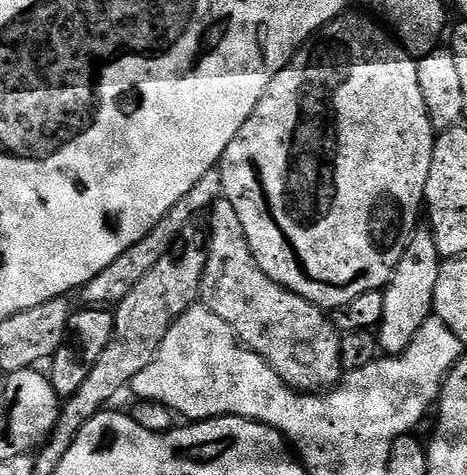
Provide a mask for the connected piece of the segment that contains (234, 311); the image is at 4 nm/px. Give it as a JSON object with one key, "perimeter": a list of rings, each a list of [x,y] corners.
{"perimeter":[[[220,198],[209,209],[205,227],[207,261],[203,274],[202,303],[213,310],[213,314],[217,314],[217,318],[221,318],[221,322],[225,322],[229,330],[233,330],[243,347],[264,360],[290,388],[304,394],[330,392],[345,375],[341,364],[341,333],[335,327],[332,317],[313,302],[280,287],[265,275],[261,266],[257,266],[253,250],[249,250],[245,230],[241,230],[241,218],[237,218],[237,210],[233,210],[233,202]]]}

